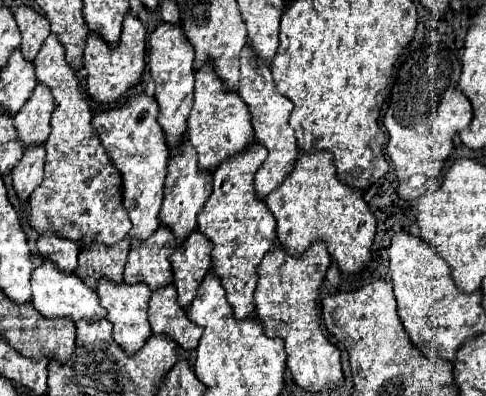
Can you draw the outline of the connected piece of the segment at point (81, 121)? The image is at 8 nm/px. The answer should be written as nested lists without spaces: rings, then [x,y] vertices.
[[[50,35],[34,59],[36,79],[54,95],[52,133],[46,141],[44,181],[30,195],[30,227],[36,233],[58,233],[86,247],[90,241],[114,245],[126,239],[132,223],[122,205],[122,175],[92,129],[92,109],[84,99],[76,71],[64,59],[62,43]]]

